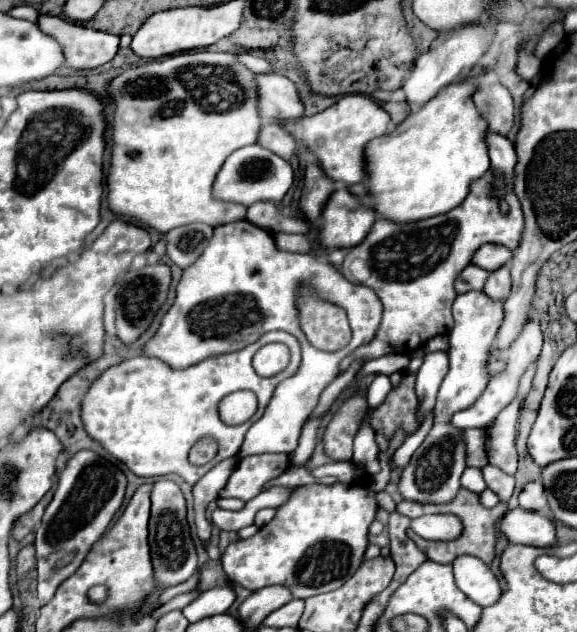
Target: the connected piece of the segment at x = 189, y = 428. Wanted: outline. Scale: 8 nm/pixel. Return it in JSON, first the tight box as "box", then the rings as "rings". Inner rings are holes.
{"box":[82,332,300,484],"rings":[[[268,332],[244,350],[226,356],[214,356],[202,364],[182,370],[170,368],[158,358],[138,356],[108,368],[98,380],[94,380],[86,398],[82,400],[82,420],[88,428],[88,434],[98,440],[112,456],[122,460],[136,476],[164,476],[174,472],[188,484],[196,484],[218,462],[238,454],[246,430],[262,416],[268,400],[274,394],[274,388],[282,380],[294,376],[298,368],[300,344],[288,332]],[[268,342],[284,342],[290,348],[292,358],[284,372],[272,378],[262,378],[252,368],[252,356]],[[236,390],[252,390],[258,396],[258,410],[248,422],[240,426],[228,426],[218,416],[218,404],[224,396]],[[204,436],[218,440],[218,456],[210,464],[192,466],[188,462],[188,452]]]}

